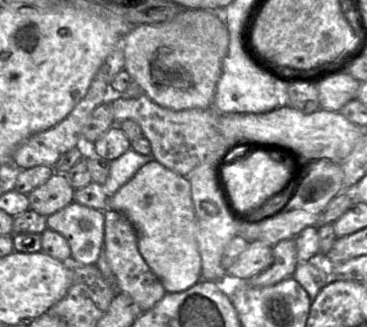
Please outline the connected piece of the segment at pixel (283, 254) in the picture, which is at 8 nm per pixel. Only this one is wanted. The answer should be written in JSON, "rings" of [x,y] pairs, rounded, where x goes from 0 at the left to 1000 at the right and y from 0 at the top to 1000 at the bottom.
{"rings":[[[777,731],[741,755],[738,810],[711,835],[676,850],[670,865],[687,878],[730,878],[796,847],[815,798],[801,731]]]}

